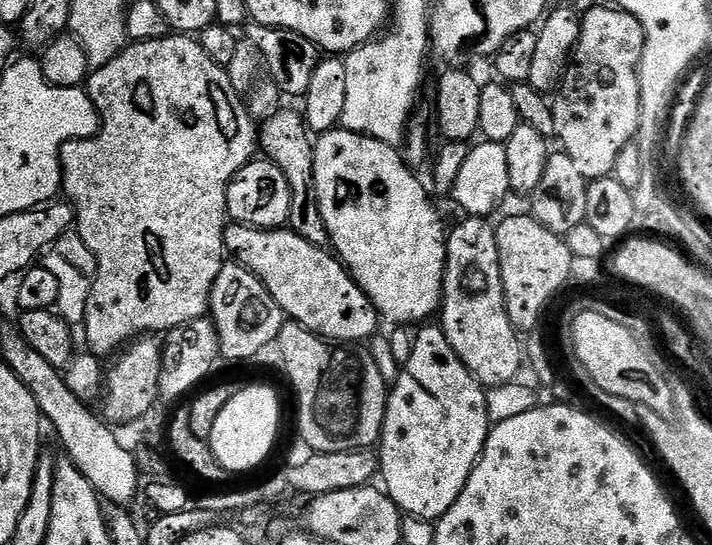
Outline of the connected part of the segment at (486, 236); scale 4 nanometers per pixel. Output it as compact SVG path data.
M464 218L456 229L447 233L448 257L444 263L444 299L440 301L439 327L450 342L454 354L481 384L493 388L499 384L511 384L517 379L522 368L522 340L510 322L498 258L498 242L493 221L488 218Z

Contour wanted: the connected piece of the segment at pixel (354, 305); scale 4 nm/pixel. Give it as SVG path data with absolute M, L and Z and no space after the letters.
M235 222L229 223L224 229L224 247L227 255L235 263L246 266L263 282L289 321L301 324L303 328L309 328L314 335L329 342L343 342L348 346L360 342L356 340L371 341L372 337L377 335L378 313L375 306L352 279L348 269L327 247L306 242L306 238L302 238L288 226L251 228Z

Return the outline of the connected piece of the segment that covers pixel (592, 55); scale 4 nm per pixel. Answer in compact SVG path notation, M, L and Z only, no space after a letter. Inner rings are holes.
M592 8L588 13L585 11L582 17L580 37L550 103L556 127L555 139L560 140L559 147L591 182L613 175L618 154L626 145L633 143L641 131L640 83L636 71L644 49L644 31L634 14L626 14L617 8Z

